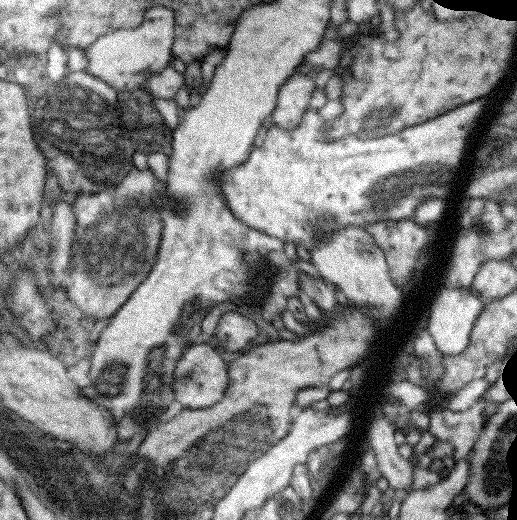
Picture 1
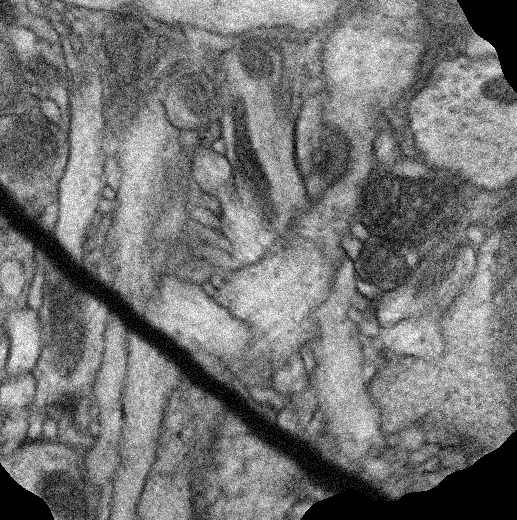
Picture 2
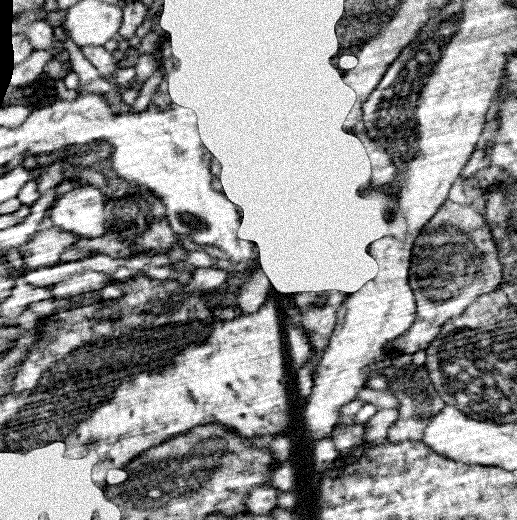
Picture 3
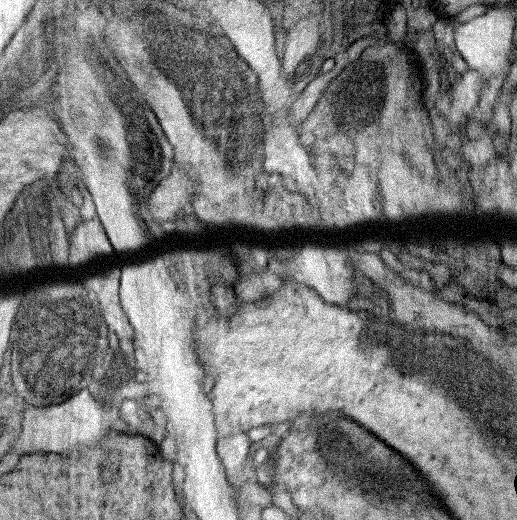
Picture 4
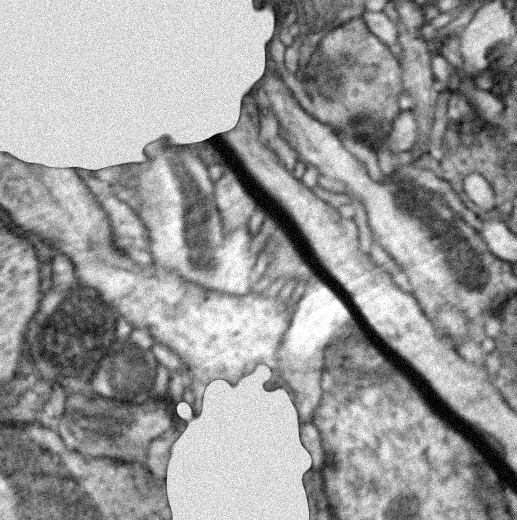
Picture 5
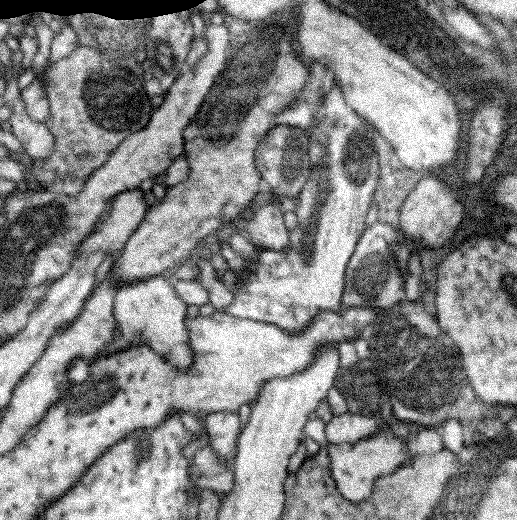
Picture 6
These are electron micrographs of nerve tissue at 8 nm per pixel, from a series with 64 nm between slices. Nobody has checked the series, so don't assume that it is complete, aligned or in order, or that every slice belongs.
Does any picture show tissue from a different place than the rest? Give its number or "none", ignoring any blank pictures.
none

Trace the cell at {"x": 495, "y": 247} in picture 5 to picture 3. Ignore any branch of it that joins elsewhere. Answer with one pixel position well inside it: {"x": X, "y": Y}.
{"x": 81, "y": 212}

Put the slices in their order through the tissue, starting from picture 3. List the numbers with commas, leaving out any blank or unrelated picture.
3, 4, 1, 6, 2, 5

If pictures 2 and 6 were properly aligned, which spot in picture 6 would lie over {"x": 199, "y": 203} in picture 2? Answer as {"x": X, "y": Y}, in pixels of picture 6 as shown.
{"x": 239, "y": 250}

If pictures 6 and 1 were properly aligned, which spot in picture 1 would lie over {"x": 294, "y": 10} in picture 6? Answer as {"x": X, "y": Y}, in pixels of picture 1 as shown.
{"x": 153, "y": 506}

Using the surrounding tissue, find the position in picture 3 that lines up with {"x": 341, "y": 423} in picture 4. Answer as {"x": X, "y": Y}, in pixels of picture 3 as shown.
{"x": 208, "y": 427}

